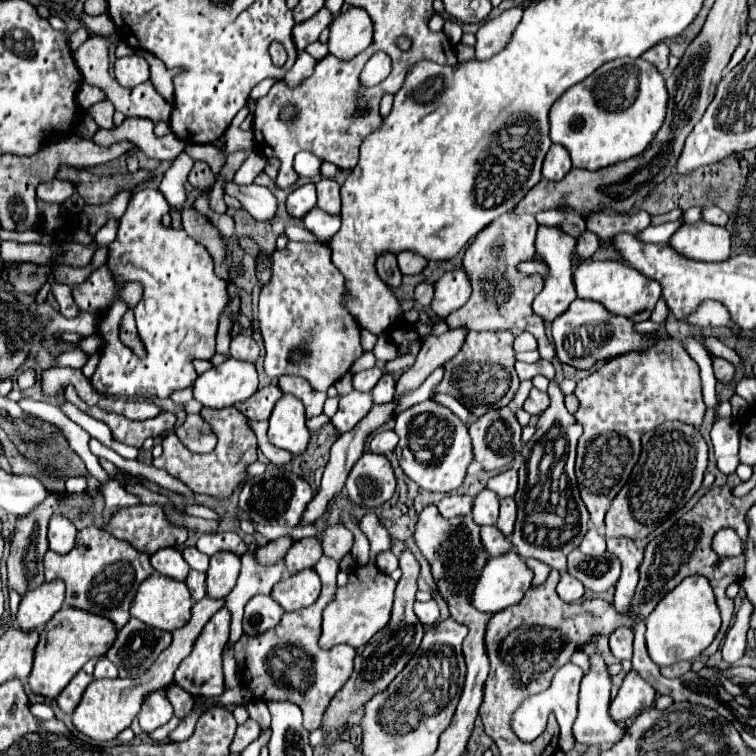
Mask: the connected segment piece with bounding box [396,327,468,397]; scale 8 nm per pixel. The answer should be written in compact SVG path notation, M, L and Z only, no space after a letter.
M458 327L458 331L448 331L440 337L436 337L436 335L426 337L424 345L416 357L416 363L400 375L400 379L396 383L396 397L406 389L418 387L434 369L438 369L446 361L450 361L462 349L466 335L468 335L466 327Z

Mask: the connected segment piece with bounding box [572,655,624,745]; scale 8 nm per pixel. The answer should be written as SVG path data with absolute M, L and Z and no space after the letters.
M592 655L592 671L583 677L580 683L580 707L578 707L578 717L572 727L572 735L576 743L582 745L602 745L602 743L616 743L622 739L624 729L620 729L608 715L610 707L610 675L606 671L606 663L600 655Z

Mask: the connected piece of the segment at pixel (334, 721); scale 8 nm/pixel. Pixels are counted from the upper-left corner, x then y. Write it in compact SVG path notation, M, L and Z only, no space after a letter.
M404 549L400 555L400 569L402 569L402 579L398 581L396 587L396 597L394 597L394 609L392 609L392 619L390 623L378 631L378 635L374 635L370 639L370 643L366 647L362 647L356 655L356 665L354 665L354 673L352 677L346 681L346 685L338 691L338 695L332 699L330 707L326 709L326 717L322 721L322 727L326 729L326 733L336 733L336 731L344 731L346 727L346 719L354 713L360 711L364 707L364 703L368 699L372 699L372 695L384 691L386 683L390 683L394 679L394 675L398 675L398 671L404 669L406 661L410 661L410 657L414 655L414 651L418 649L422 637L424 637L424 627L418 621L416 613L414 613L414 595L418 591L416 587L416 579L420 573L420 565L414 557L414 553L410 549Z

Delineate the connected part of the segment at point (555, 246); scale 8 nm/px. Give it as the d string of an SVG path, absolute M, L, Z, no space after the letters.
M538 227L538 237L536 237L536 251L544 257L550 273L546 277L542 293L534 299L534 313L540 315L544 321L554 321L558 315L562 315L568 305L576 299L574 291L574 281L572 281L572 269L570 269L570 259L576 247L576 239L564 235L560 229L554 227Z

